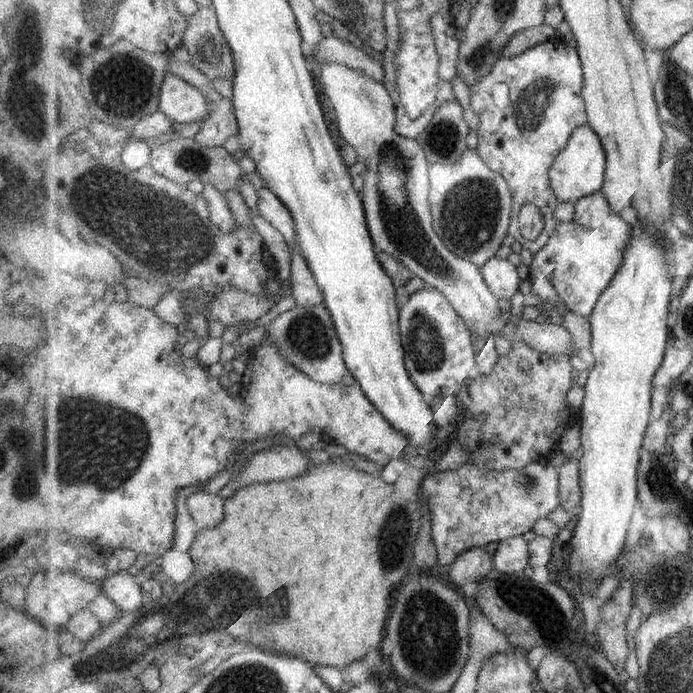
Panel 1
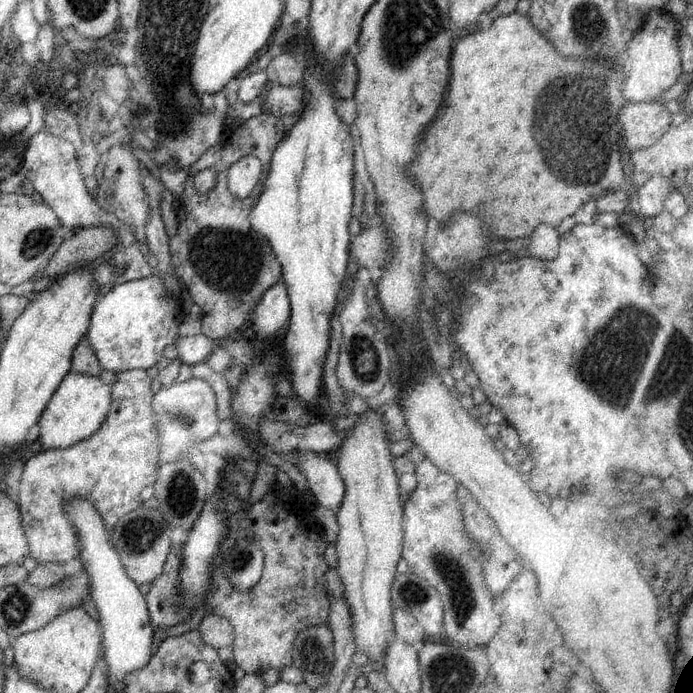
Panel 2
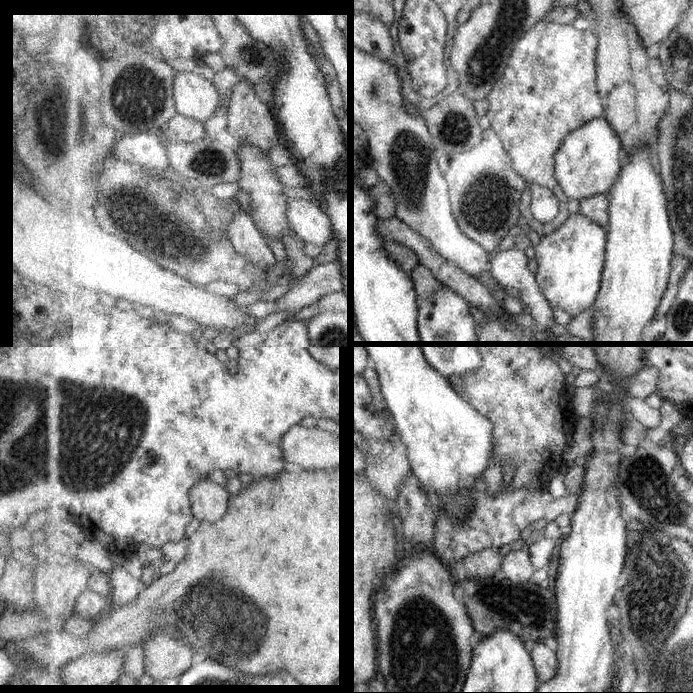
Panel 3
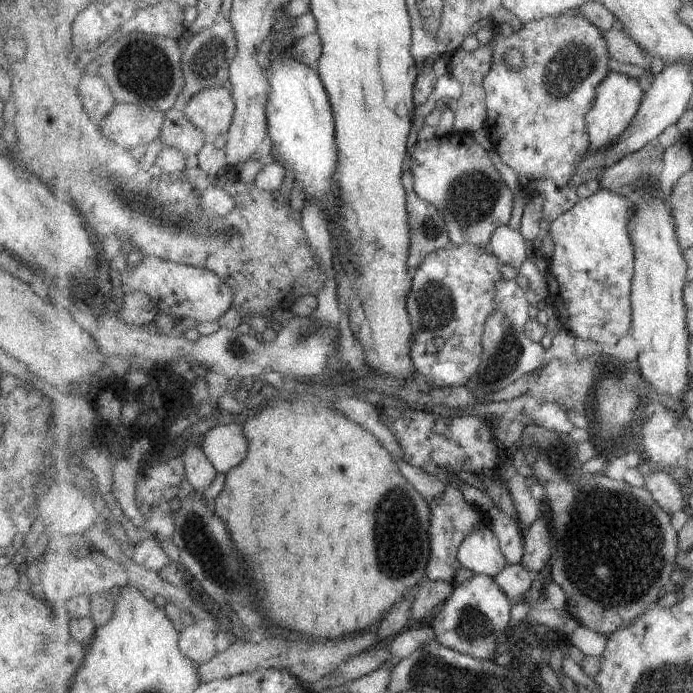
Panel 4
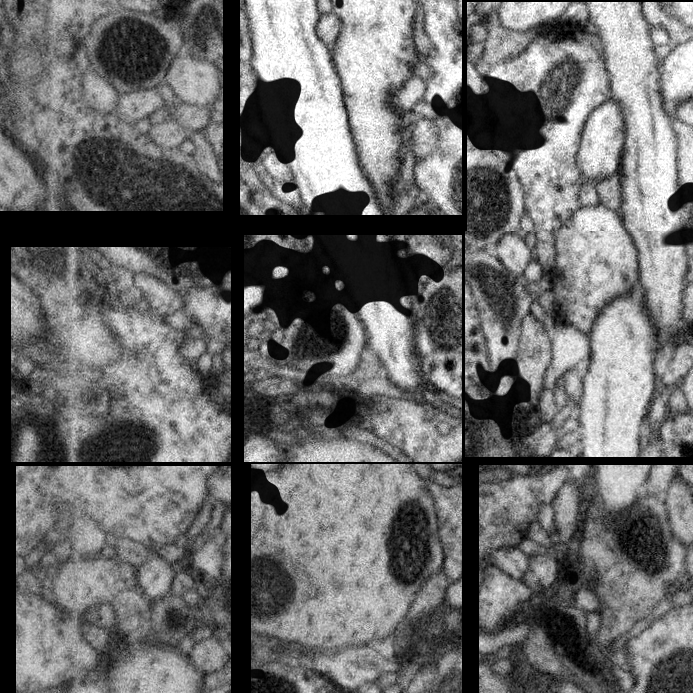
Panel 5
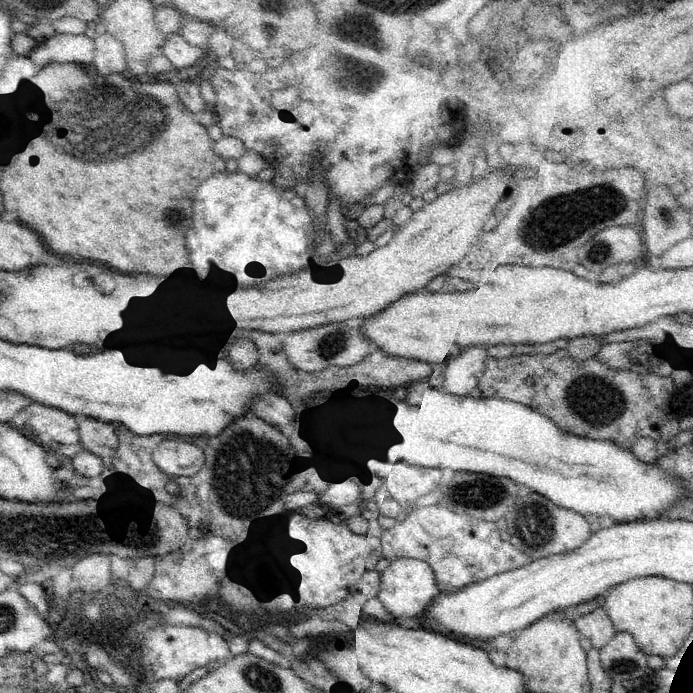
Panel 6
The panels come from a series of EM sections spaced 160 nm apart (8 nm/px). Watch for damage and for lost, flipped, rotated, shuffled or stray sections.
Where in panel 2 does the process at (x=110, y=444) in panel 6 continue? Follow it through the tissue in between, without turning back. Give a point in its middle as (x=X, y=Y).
(x=280, y=100)

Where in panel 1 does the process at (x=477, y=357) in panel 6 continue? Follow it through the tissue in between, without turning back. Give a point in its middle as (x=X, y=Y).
(x=271, y=207)

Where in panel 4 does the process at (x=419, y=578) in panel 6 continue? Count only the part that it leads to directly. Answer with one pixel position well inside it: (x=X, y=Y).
(x=619, y=98)

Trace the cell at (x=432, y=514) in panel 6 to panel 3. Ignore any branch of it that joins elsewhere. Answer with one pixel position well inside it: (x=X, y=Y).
(x=551, y=87)

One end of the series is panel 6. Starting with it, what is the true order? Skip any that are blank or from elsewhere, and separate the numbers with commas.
6, 2, 3, 1, 5, 4

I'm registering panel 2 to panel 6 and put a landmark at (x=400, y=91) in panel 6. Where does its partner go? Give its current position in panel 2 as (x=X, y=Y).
(x=611, y=411)

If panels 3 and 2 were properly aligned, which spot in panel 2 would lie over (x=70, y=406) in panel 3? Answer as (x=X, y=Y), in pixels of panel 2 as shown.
(x=620, y=392)

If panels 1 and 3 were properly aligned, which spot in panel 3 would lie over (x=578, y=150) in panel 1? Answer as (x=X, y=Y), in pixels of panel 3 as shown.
(x=595, y=134)

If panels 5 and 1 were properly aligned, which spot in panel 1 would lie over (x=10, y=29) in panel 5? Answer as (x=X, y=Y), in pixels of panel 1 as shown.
(x=9, y=59)

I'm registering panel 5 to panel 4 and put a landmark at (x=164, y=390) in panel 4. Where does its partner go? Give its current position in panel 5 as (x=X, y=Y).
(x=175, y=405)

